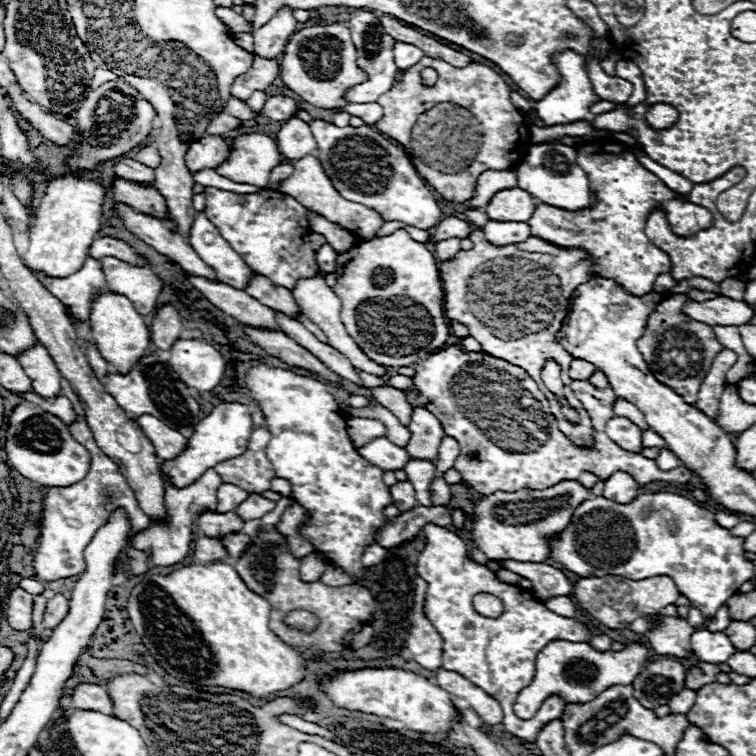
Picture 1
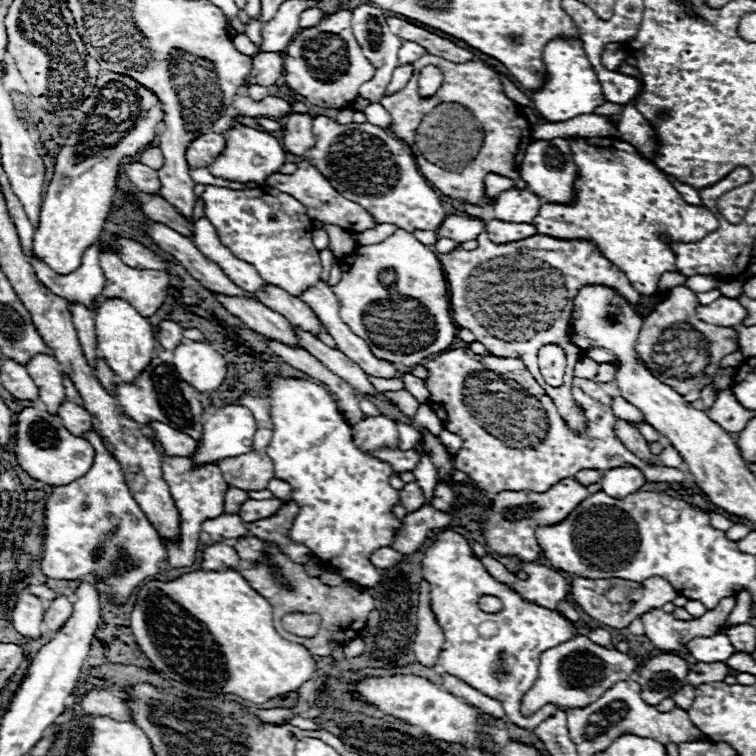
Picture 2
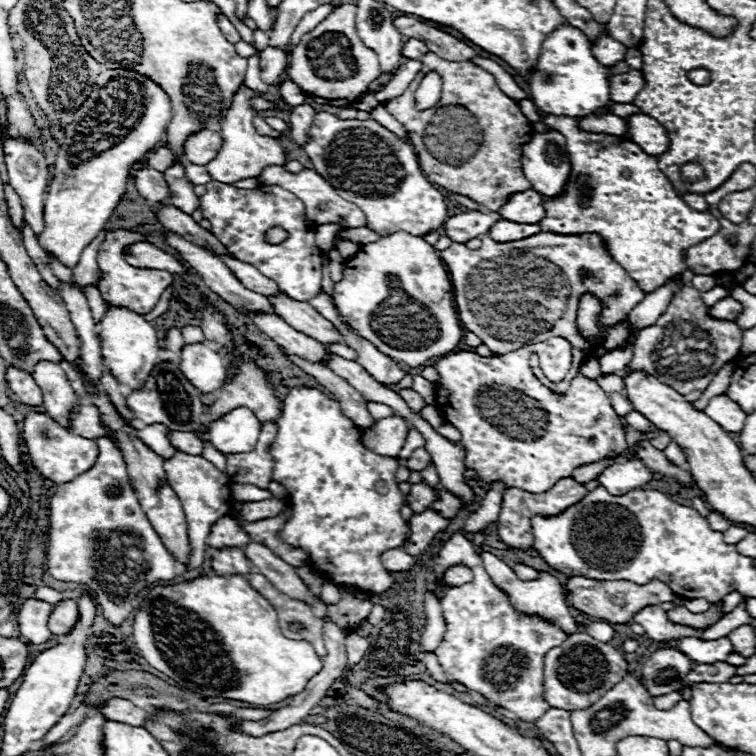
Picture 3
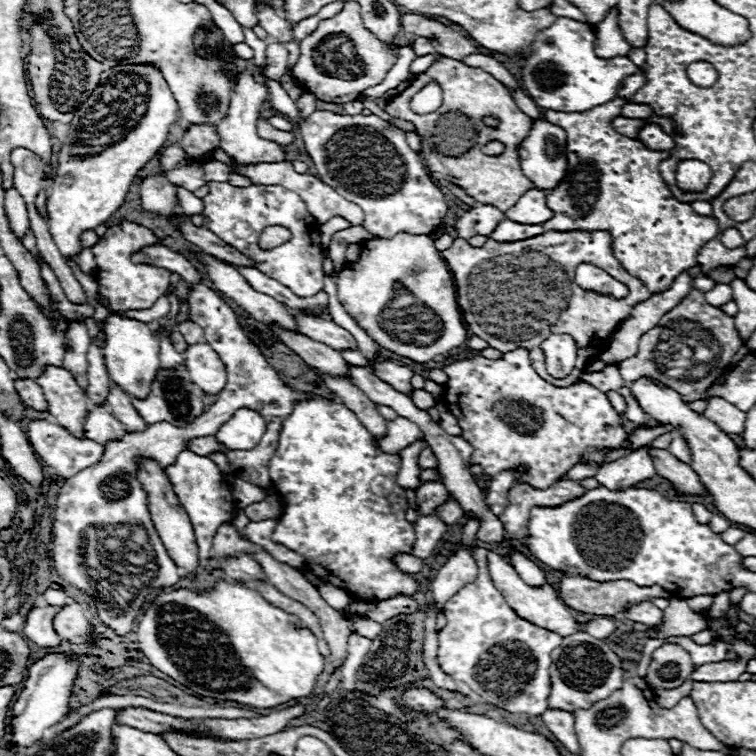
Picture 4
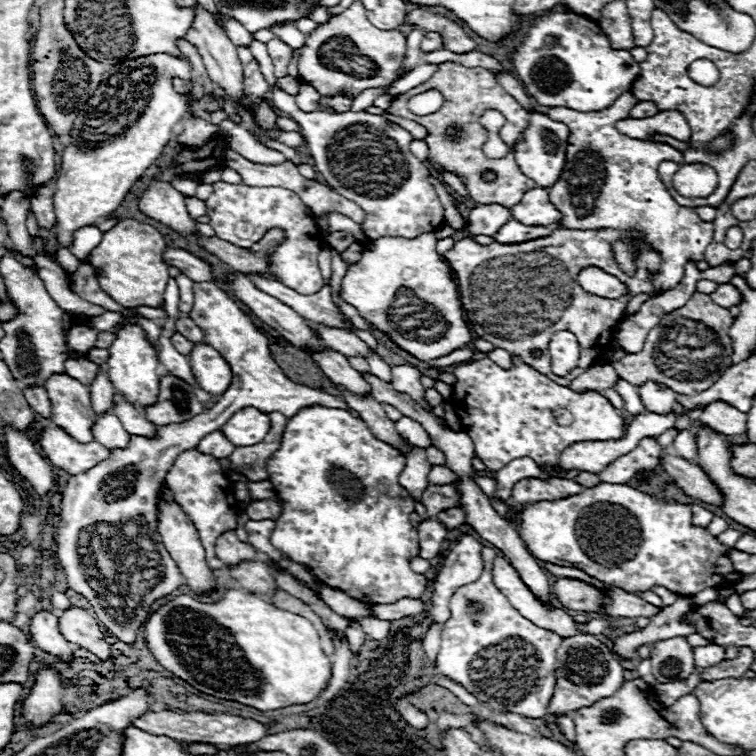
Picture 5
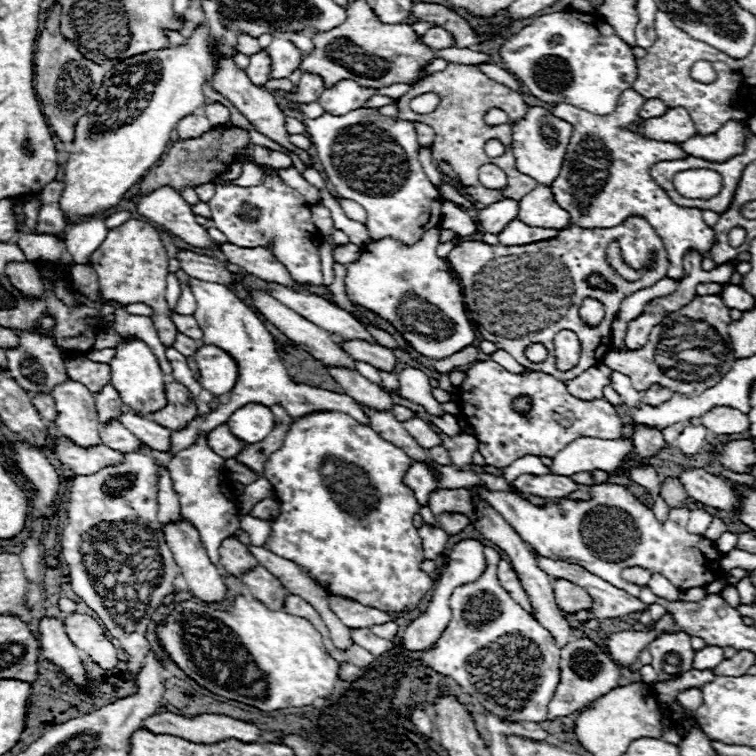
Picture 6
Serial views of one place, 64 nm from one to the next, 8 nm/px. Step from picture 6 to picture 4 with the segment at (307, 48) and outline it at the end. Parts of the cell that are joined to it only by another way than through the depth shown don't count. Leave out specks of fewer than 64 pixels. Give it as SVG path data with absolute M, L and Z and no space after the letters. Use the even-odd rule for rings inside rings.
M262 6L258 10L258 18L260 18L260 26L272 36L276 38L278 42L286 44L290 42L294 36L292 36L292 24L284 18L284 14L280 10L272 10L272 8L266 8Z

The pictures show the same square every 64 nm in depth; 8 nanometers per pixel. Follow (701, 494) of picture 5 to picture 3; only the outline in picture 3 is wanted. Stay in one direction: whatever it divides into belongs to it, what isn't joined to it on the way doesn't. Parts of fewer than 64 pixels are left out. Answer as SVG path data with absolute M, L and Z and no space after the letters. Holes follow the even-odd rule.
M642 442L638 452L636 452L644 462L646 466L652 470L652 472L658 472L666 478L674 478L676 482L680 482L682 486L692 486L694 484L694 478L690 472L684 472L682 468L678 468L676 464L672 464L662 450L656 450L650 446L650 442Z

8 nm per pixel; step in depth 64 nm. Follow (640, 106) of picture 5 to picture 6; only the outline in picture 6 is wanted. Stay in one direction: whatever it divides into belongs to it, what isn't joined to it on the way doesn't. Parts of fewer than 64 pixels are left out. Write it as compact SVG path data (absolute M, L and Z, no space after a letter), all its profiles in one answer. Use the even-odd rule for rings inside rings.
M648 100L642 108L640 108L640 116L642 118L658 118L664 116L670 108L662 102L662 100Z

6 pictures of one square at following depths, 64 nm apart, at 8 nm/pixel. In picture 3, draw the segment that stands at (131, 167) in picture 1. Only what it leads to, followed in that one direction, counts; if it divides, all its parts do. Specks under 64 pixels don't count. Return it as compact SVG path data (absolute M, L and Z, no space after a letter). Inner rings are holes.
M136 168L132 176L134 176L134 182L136 182L140 196L146 198L148 202L162 204L170 198L168 196L170 190L168 190L168 184L166 184L162 172L152 170L152 168Z

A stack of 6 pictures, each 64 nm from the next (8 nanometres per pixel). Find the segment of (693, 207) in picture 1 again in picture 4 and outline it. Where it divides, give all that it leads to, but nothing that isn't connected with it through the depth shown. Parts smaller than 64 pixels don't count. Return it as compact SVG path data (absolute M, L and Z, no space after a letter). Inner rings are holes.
M612 100L610 104L598 106L590 112L554 112L554 110L540 110L542 118L558 124L566 130L566 158L568 170L564 180L548 192L548 208L552 208L554 218L544 222L546 230L608 230L612 234L612 252L616 260L630 272L646 282L650 292L664 292L670 288L674 278L684 270L696 266L700 248L710 242L718 234L716 218L700 216L692 210L690 204L678 202L672 192L668 190L666 182L658 174L658 164L670 156L668 150L650 150L642 142L626 138L622 134L614 134L612 120L622 116L622 106L630 100Z

